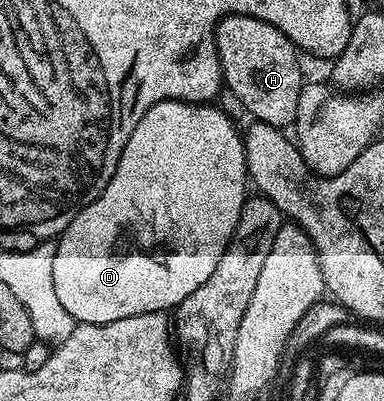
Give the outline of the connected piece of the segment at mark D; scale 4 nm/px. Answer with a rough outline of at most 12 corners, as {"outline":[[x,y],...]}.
{"outline":[[169,99],[62,232],[78,323],[173,312],[248,192],[218,105]]}

